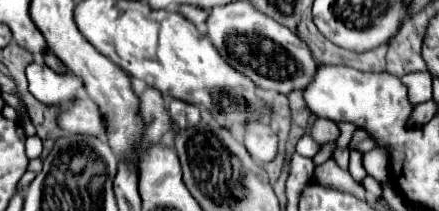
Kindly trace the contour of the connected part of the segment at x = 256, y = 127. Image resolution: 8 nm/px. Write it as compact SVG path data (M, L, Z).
M247 120L245 124L245 140L247 152L257 162L269 162L277 154L277 136L269 128L269 124L259 120Z

